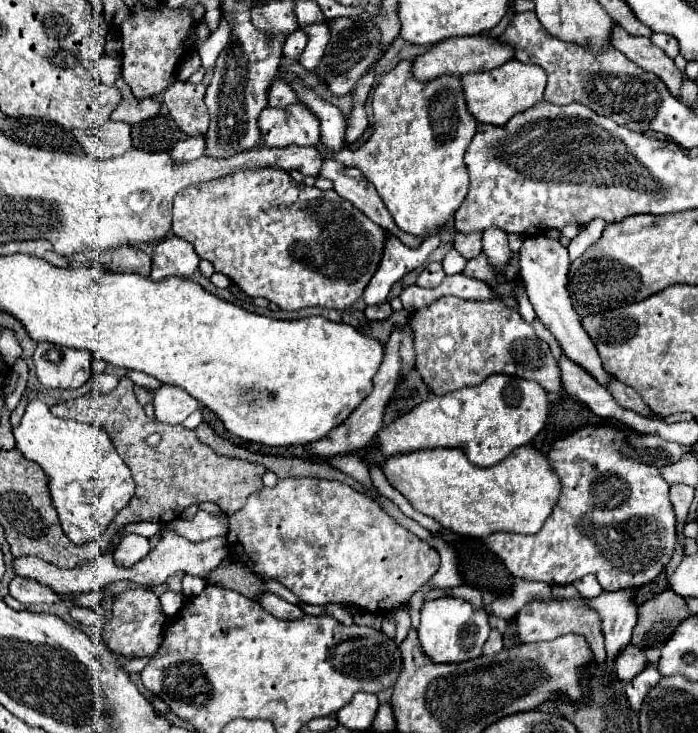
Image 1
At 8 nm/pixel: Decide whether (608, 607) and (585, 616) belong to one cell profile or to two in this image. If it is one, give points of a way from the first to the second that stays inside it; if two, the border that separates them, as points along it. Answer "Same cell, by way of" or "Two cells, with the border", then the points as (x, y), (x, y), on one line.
Two cells, with the border (586, 600), (586, 602), (590, 606), (593, 606), (593, 609), (596, 609), (601, 616), (606, 654), (608, 654), (608, 657), (606, 658), (604, 664)

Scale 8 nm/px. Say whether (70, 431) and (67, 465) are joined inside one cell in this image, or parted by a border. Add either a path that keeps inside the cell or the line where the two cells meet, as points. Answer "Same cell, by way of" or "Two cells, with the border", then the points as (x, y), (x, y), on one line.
Same cell, by way of (71, 462)

